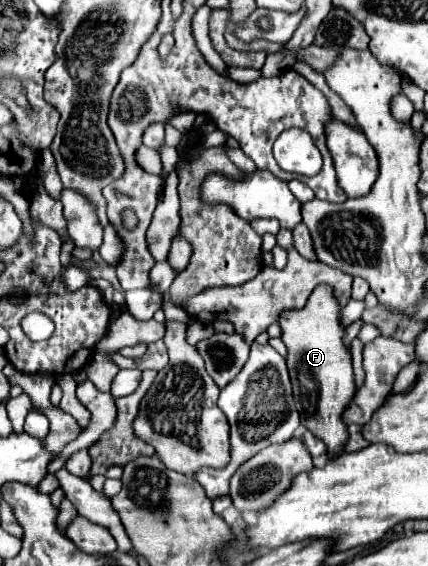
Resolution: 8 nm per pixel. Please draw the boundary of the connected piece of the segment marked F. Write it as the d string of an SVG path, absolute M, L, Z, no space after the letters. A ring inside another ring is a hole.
M317 285L305 307L281 313L279 327L281 339L287 345L287 367L301 425L323 439L329 453L337 453L347 441L347 427L341 421L341 413L347 407L349 397L353 397L355 375L351 351L343 343L345 327L341 325L341 305L333 287Z

